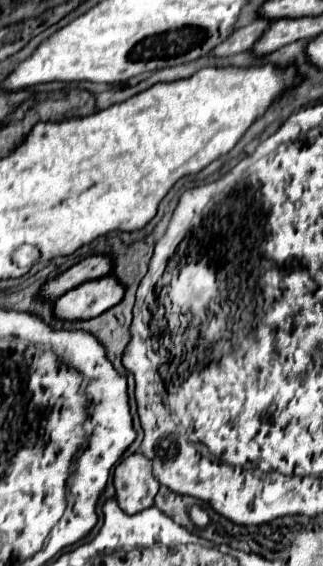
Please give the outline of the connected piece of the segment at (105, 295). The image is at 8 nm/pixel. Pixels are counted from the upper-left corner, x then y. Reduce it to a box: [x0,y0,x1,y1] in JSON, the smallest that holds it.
[53,275,123,321]

